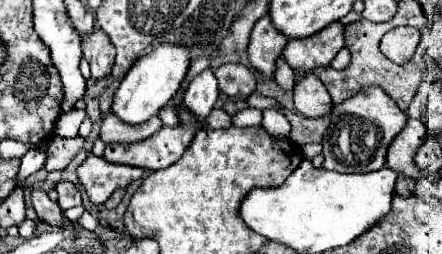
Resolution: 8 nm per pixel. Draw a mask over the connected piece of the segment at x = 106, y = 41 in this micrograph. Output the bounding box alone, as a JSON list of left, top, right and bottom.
[82,26,116,78]

